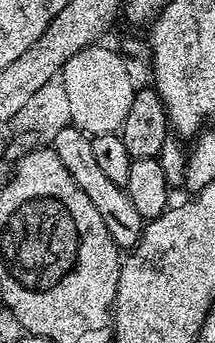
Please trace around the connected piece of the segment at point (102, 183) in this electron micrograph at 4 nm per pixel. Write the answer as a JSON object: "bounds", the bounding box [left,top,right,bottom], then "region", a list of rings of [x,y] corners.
{"bounds":[51,126,143,250],"region":[[[68,126],[59,130],[59,134],[56,134],[51,141],[51,147],[55,154],[59,154],[59,162],[63,162],[63,166],[67,168],[67,174],[71,174],[71,178],[75,180],[75,186],[79,186],[79,190],[83,190],[83,194],[91,198],[95,210],[99,210],[99,218],[103,218],[103,226],[107,226],[118,249],[131,250],[134,248],[143,231],[141,215],[139,210],[135,210],[135,205],[126,194],[124,187],[111,182],[111,178],[103,174],[95,153],[91,151],[90,137],[80,132],[78,128]]]}

